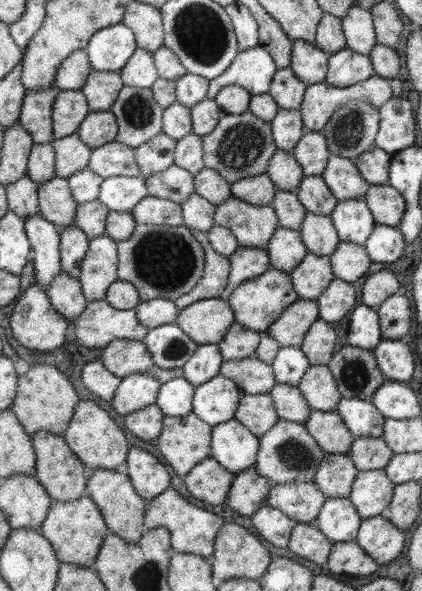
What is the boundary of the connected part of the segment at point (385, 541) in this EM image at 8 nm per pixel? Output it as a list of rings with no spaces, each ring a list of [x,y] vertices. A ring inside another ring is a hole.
[[[385,514],[360,519],[353,540],[377,564],[391,562],[405,542],[404,531],[397,530]]]

